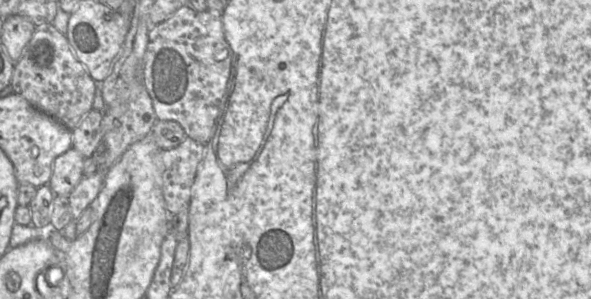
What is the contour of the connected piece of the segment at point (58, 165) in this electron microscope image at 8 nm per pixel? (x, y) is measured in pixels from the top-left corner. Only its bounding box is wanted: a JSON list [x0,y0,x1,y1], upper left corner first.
[48,147,84,197]

